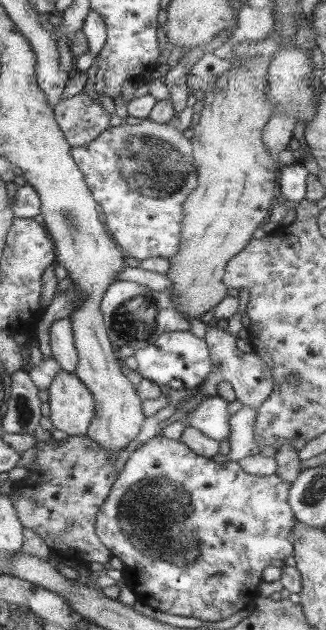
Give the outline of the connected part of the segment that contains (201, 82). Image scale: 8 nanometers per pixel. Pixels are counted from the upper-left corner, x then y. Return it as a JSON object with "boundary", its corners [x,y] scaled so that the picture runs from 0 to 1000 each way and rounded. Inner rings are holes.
{"boundary":[[[626,83],[620,92],[607,94],[586,113],[574,117],[580,141],[610,141],[644,148],[660,140],[660,129],[681,114],[709,111],[712,98],[681,95],[653,84]]]}

